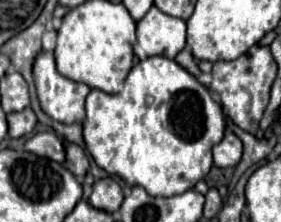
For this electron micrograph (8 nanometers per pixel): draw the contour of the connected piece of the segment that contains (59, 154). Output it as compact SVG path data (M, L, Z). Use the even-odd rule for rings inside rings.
M38 132L38 134L34 134L24 144L24 150L40 154L44 158L52 158L54 162L60 162L60 164L64 164L64 158L66 158L64 142L56 136L56 132Z

